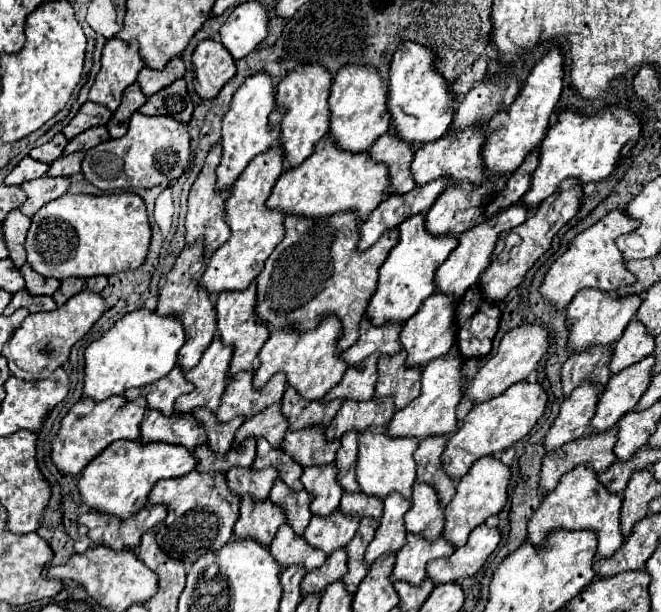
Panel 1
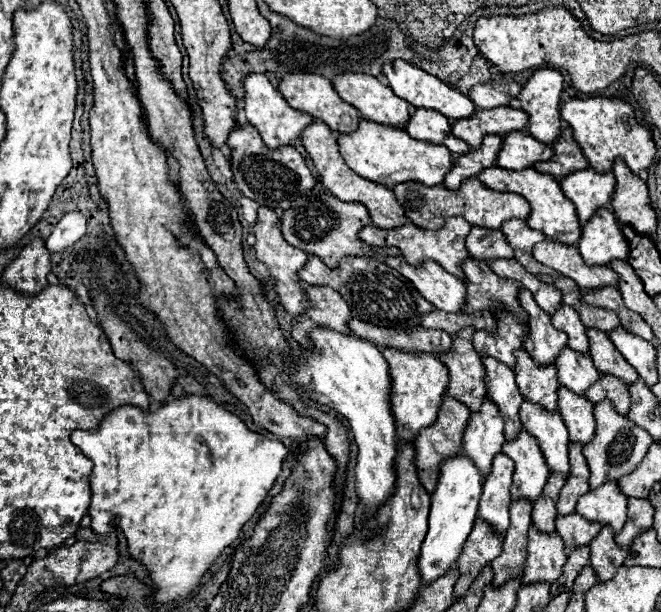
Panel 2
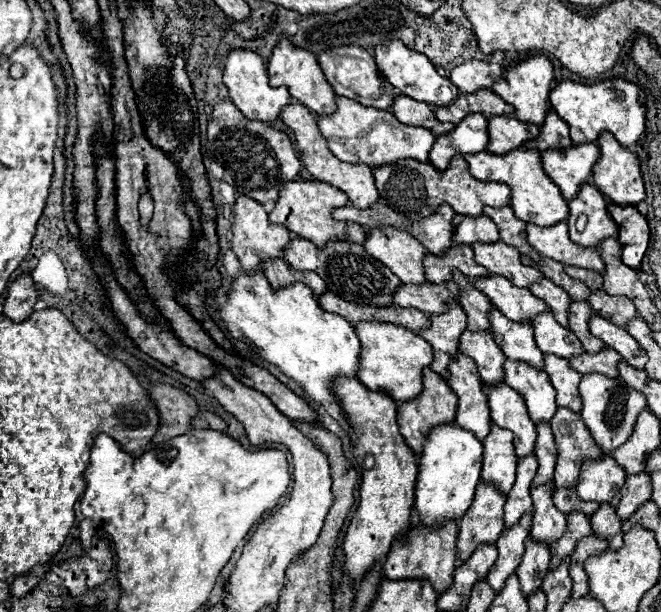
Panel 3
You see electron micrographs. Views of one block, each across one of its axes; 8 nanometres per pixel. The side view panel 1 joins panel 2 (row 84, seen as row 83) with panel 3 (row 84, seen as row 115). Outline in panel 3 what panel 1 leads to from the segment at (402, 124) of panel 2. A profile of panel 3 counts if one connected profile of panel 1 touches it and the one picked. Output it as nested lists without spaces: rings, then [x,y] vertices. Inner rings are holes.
[[[360,46],[332,48],[328,52],[322,52],[318,56],[318,62],[322,66],[326,80],[332,84],[336,96],[346,96],[346,98],[352,98],[364,106],[374,106],[380,110],[392,108],[396,90],[392,90],[392,86],[388,86],[388,82],[384,82],[384,76],[380,74],[374,58],[364,48],[360,48]]]

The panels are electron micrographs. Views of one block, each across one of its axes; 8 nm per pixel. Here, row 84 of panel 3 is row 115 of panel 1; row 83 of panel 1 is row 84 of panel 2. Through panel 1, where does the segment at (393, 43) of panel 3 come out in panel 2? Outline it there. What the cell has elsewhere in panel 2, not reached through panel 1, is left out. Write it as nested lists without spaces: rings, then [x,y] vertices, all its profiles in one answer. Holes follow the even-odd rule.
[[[394,60],[394,62],[386,62],[384,64],[384,74],[390,82],[390,88],[394,90],[396,96],[404,98],[406,102],[410,102],[414,108],[426,108],[426,110],[438,110],[440,114],[444,114],[446,118],[454,118],[454,120],[462,120],[462,118],[470,118],[476,112],[474,102],[464,96],[462,92],[450,88],[448,84],[444,84],[442,80],[434,78],[432,74],[420,70],[414,64],[408,64],[404,60]]]

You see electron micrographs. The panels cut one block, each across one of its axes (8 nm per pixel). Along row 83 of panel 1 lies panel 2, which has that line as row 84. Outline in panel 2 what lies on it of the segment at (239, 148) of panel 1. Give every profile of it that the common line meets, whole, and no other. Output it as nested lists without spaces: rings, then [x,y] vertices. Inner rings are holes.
[[[248,74],[244,78],[244,92],[246,92],[244,96],[246,120],[260,132],[264,144],[270,146],[272,150],[278,150],[282,146],[294,146],[294,142],[302,136],[304,128],[314,122],[314,118],[308,118],[308,114],[292,110],[284,102],[282,94],[268,82],[268,78],[264,78],[264,74]]]

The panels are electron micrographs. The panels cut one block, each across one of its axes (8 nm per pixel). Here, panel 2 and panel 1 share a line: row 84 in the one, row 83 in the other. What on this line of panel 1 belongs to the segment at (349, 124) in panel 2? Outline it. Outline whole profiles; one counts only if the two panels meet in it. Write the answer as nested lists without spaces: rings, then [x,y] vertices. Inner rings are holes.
[[[312,62],[312,66],[298,66],[296,70],[292,70],[292,74],[286,74],[286,78],[280,80],[280,84],[276,88],[276,100],[280,106],[286,108],[286,114],[272,112],[272,122],[280,124],[280,146],[284,148],[284,158],[286,158],[288,166],[300,166],[312,154],[314,144],[328,132],[330,86],[332,86],[332,74],[328,74],[328,70],[324,70],[324,66],[316,66],[316,62]]]

